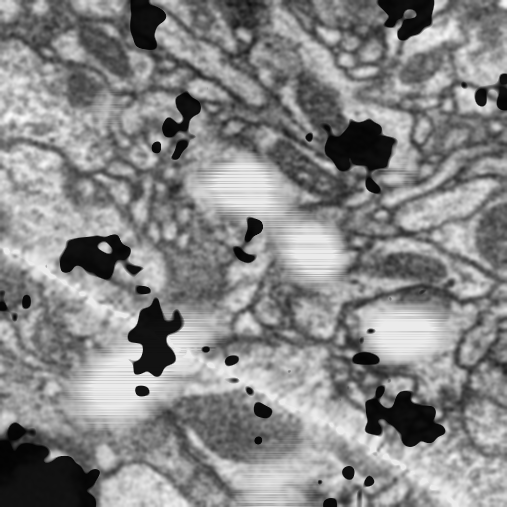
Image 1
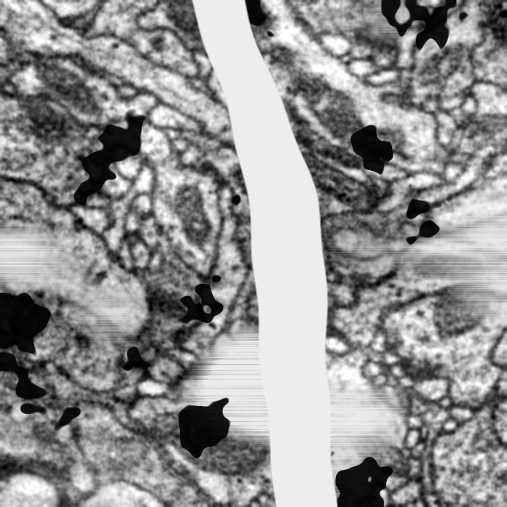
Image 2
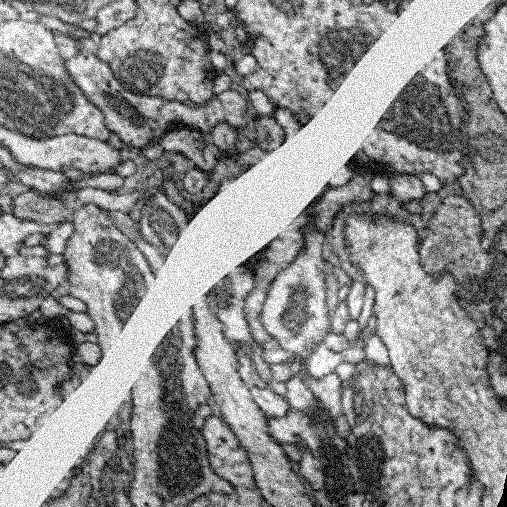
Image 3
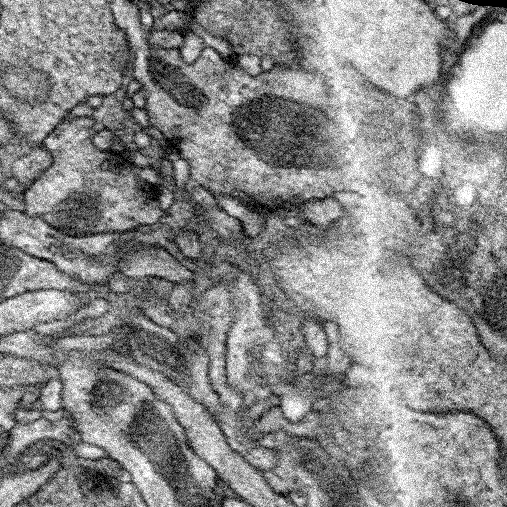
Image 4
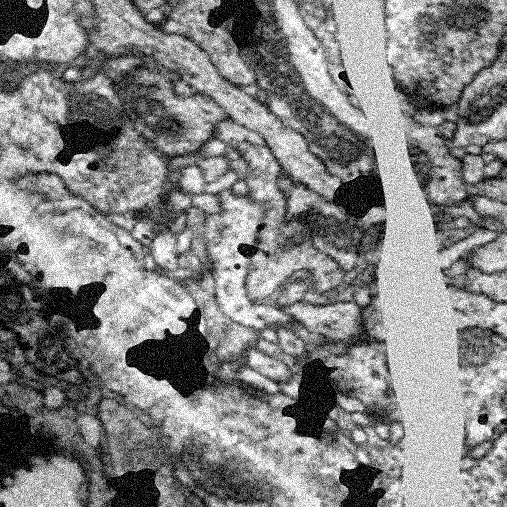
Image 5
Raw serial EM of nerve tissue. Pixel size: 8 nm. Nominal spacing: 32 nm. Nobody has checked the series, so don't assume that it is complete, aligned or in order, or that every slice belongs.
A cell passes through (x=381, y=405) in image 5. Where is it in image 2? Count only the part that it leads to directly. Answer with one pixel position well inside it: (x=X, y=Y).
(x=453, y=332)

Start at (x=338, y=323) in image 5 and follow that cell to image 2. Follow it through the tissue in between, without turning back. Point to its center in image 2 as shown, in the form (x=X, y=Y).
(x=371, y=270)

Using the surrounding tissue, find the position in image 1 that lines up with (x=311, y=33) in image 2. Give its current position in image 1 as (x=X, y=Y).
(x=306, y=23)

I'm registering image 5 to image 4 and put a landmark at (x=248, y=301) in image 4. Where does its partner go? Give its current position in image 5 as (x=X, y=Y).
(x=226, y=287)

